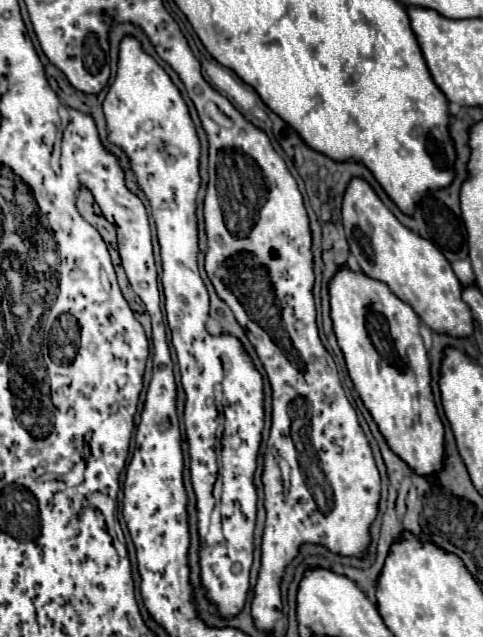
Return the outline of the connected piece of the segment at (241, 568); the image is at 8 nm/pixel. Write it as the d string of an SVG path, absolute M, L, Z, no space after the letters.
M125 36L119 44L119 64L117 64L117 76L111 84L107 98L103 102L103 112L107 118L109 128L109 140L117 146L121 146L127 156L131 158L131 168L135 172L135 178L139 182L139 188L145 192L145 196L151 202L153 218L157 224L157 238L161 244L161 260L163 260L163 292L165 292L165 308L167 308L167 320L171 328L171 340L179 358L179 370L181 370L181 382L187 394L185 402L185 432L189 440L189 456L191 456L191 482L193 488L213 488L215 474L217 474L217 456L215 456L215 444L217 444L217 418L219 410L215 404L223 404L223 416L225 416L225 432L221 438L223 444L223 510L221 510L221 522L223 522L223 542L217 542L213 546L207 546L205 539L209 532L209 518L211 508L215 500L211 500L211 506L197 506L199 508L199 536L203 547L200 554L201 582L207 590L207 596L217 604L221 616L231 618L235 616L250 592L250 570L253 563L255 518L257 518L257 488L253 482L253 474L257 470L257 454L261 446L261 432L265 424L265 412L263 412L263 376L251 362L251 356L235 338L233 334L219 334L213 336L205 330L205 322L209 316L209 294L207 286L203 284L197 268L197 256L199 256L199 236L197 236L197 192L201 186L199 176L199 156L201 156L201 144L195 132L195 126L189 116L189 108L179 92L179 88L171 82L169 74L143 50L141 42L133 36Z

